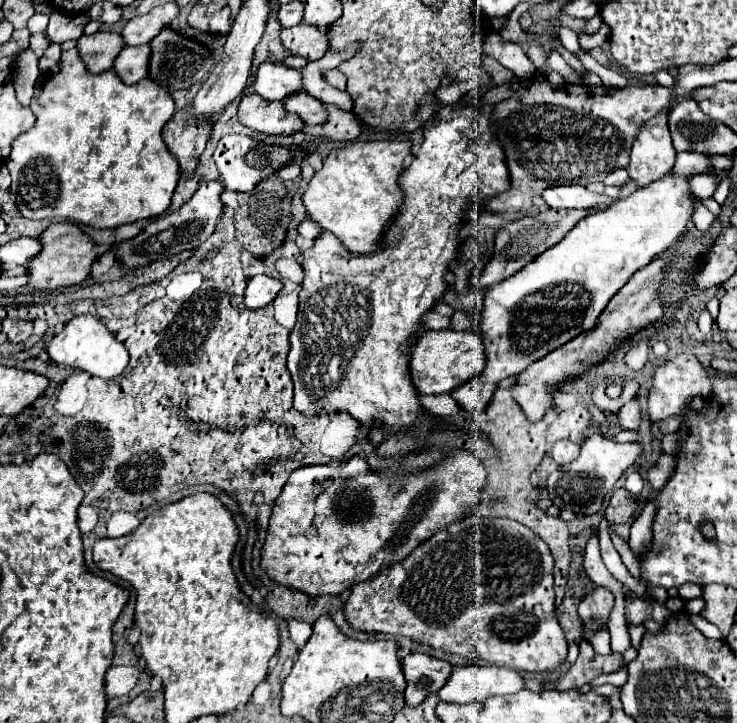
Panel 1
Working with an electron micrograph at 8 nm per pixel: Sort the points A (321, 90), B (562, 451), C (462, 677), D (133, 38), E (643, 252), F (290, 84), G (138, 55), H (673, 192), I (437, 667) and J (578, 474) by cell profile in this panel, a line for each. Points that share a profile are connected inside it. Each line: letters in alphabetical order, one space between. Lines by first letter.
A
B
C
D
E H
F
G
I
J

